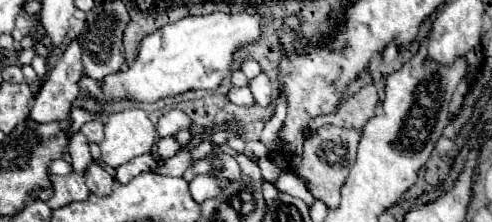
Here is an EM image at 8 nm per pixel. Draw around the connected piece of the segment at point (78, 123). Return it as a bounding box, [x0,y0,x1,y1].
[65,108,97,136]

